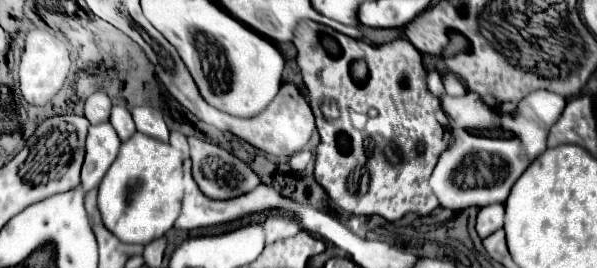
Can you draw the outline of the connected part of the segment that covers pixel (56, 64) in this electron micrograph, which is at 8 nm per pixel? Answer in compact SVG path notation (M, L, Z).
M31 30L25 40L25 50L21 56L21 66L19 66L19 82L21 82L21 94L29 104L43 106L47 104L65 84L67 74L69 74L69 52L67 46L53 34L45 30Z

